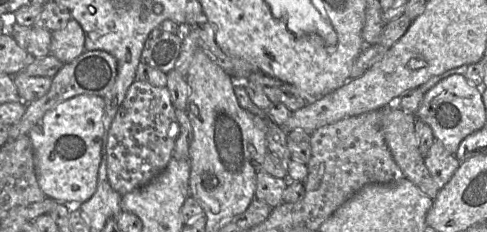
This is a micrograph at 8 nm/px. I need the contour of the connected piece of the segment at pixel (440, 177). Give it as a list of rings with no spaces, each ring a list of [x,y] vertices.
[[[438,140],[430,147],[424,162],[439,189],[449,182],[460,166],[455,155],[449,153]]]

